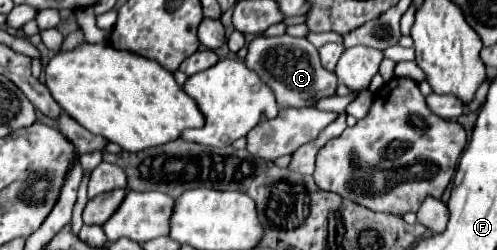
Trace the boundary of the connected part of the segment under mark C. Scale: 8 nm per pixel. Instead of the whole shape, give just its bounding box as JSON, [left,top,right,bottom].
[246,34,338,108]

